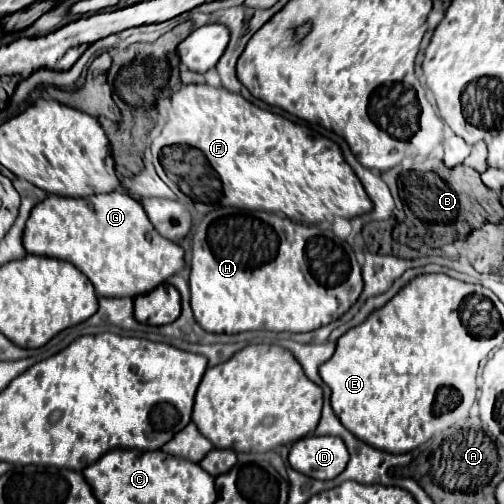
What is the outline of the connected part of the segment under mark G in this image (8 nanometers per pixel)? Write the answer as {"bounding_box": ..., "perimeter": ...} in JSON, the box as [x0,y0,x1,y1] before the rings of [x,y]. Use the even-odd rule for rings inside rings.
{"bounding_box":[23,191,185,297],"perimeter":[[[123,191],[95,197],[47,195],[25,223],[23,247],[27,253],[55,257],[83,271],[101,297],[135,297],[149,293],[185,265],[183,249],[161,237],[143,207]]]}

